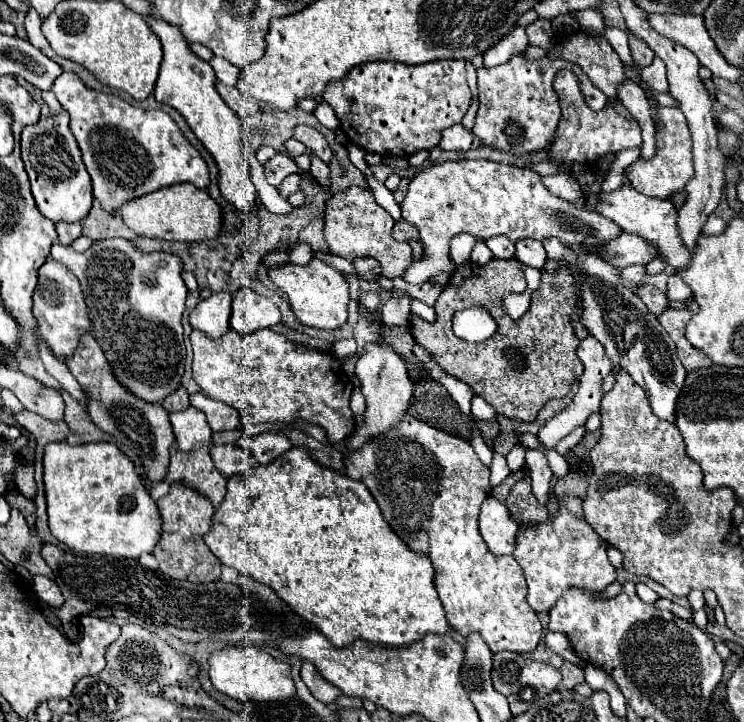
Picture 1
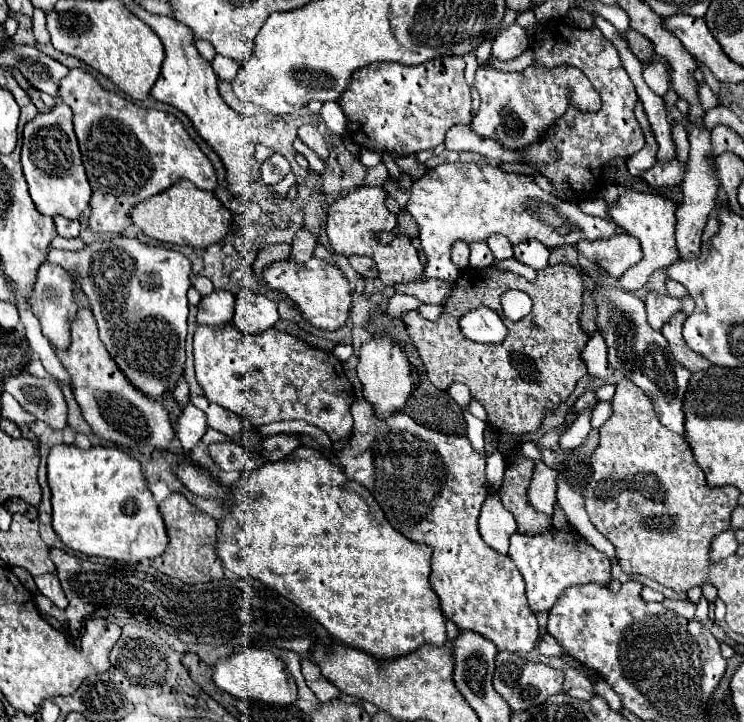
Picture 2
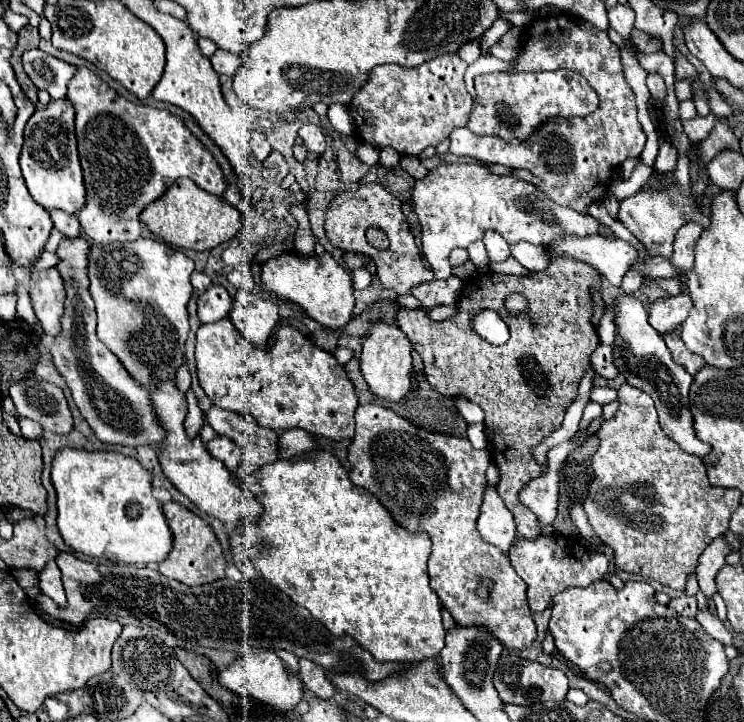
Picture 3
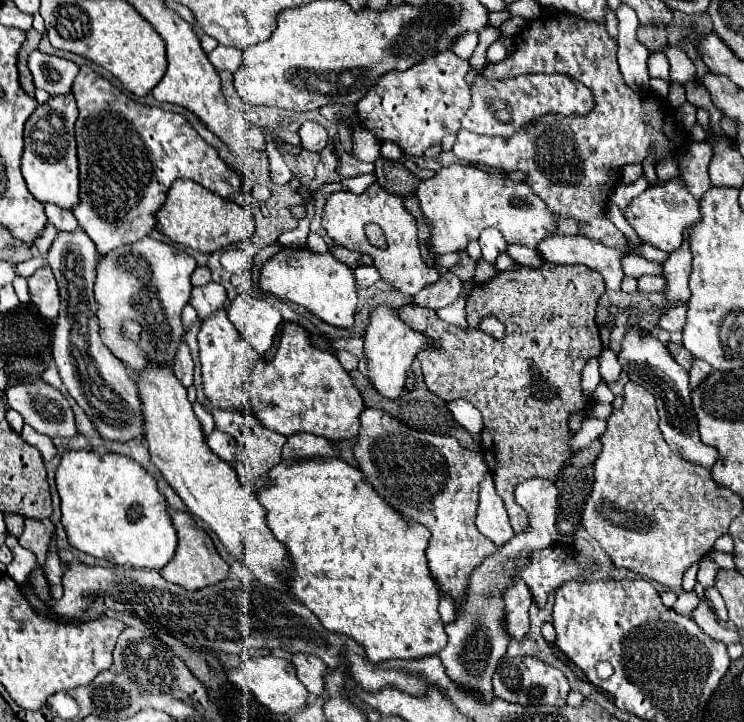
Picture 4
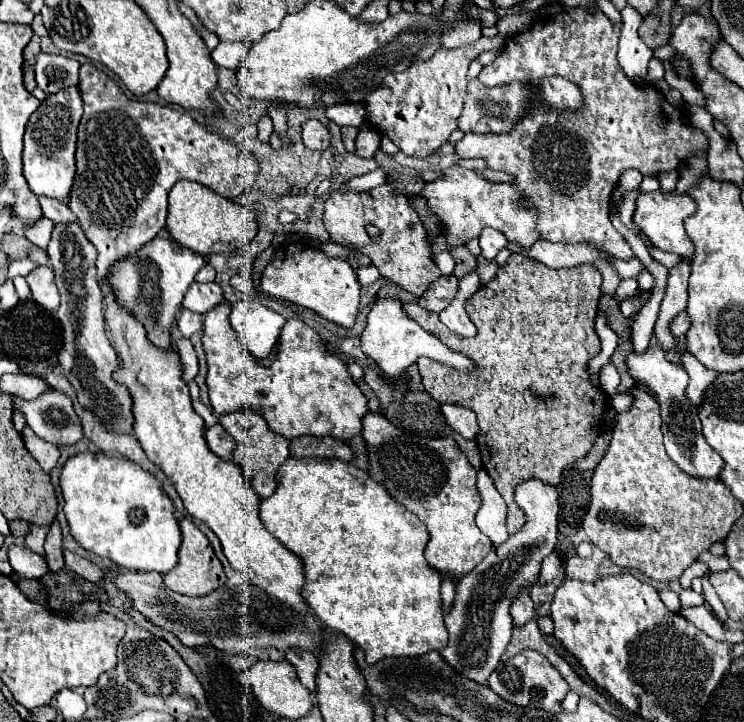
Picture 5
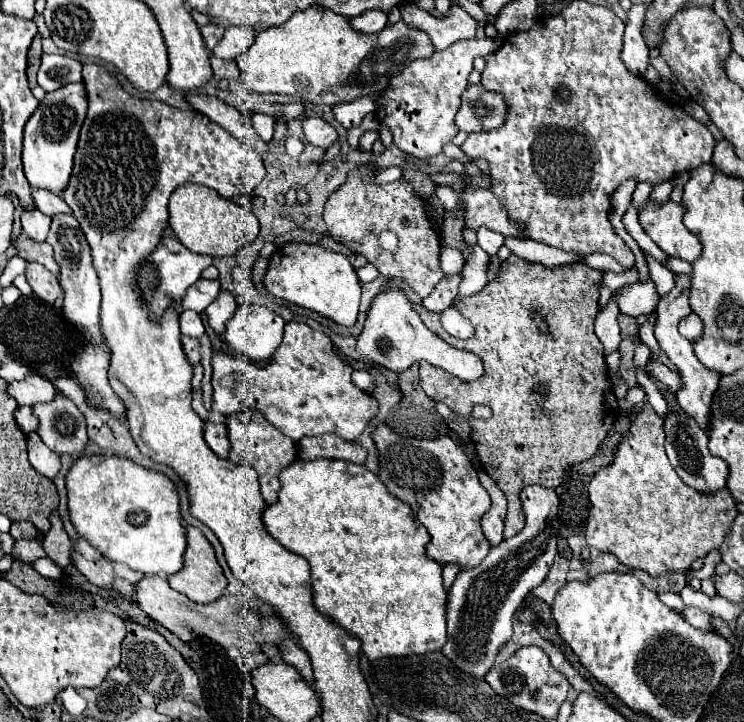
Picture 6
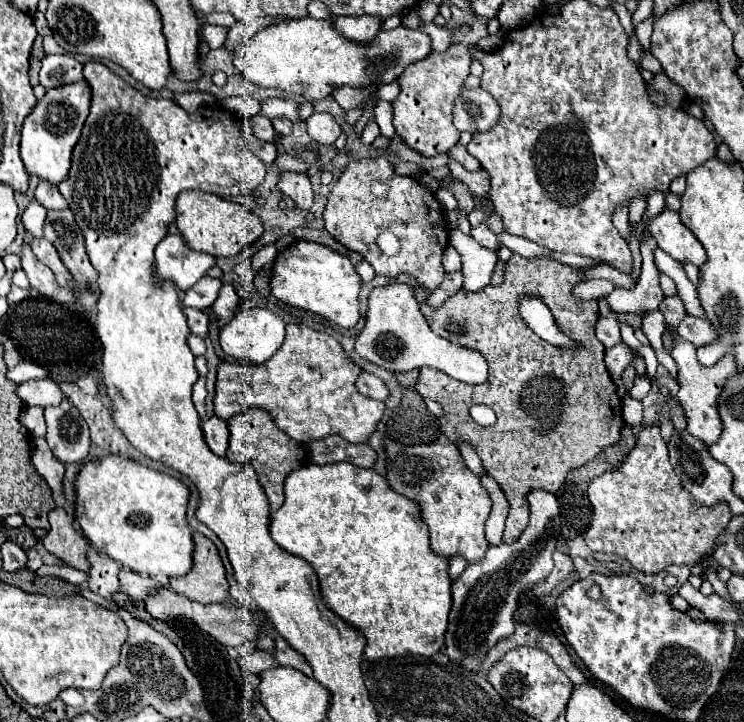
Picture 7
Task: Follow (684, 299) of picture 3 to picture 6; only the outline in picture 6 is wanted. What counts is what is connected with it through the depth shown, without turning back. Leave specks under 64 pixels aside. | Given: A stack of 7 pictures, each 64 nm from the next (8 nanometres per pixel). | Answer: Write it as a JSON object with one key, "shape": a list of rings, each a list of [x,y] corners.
{"shape":[[[696,314],[686,316],[686,318],[680,322],[680,334],[682,334],[684,338],[688,338],[690,342],[700,340],[700,336],[704,334],[704,324],[702,324],[702,320],[700,320]]]}

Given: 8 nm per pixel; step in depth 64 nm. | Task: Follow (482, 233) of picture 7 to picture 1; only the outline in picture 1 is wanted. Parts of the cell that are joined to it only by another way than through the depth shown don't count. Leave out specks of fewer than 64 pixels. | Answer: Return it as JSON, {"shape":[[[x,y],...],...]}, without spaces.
{"shape":[[[492,236],[486,240],[486,246],[492,250],[494,258],[500,258],[500,260],[514,258],[514,244],[506,236]]]}

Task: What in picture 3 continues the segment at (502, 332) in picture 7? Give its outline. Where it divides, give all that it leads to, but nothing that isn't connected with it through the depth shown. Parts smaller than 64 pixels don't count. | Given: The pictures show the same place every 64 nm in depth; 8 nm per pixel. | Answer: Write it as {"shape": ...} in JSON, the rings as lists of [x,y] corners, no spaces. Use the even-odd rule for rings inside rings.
{"shape":[[[550,260],[548,268],[542,272],[532,272],[532,276],[512,276],[512,274],[476,274],[464,284],[464,292],[458,300],[460,312],[452,320],[434,322],[430,314],[424,308],[400,308],[396,314],[398,326],[410,336],[414,342],[416,352],[420,354],[424,362],[424,374],[428,384],[442,396],[464,396],[470,402],[478,404],[486,414],[486,440],[488,440],[488,454],[490,460],[500,470],[500,480],[496,484],[496,490],[500,498],[504,500],[506,508],[514,514],[516,522],[516,534],[524,536],[528,540],[534,540],[540,534],[540,528],[536,524],[536,516],[524,508],[518,500],[518,490],[532,478],[540,476],[546,468],[546,464],[540,464],[532,456],[532,448],[538,446],[546,436],[550,436],[554,430],[562,426],[566,408],[576,400],[578,396],[578,382],[584,374],[584,370],[590,366],[590,356],[598,348],[598,334],[596,326],[592,324],[594,304],[592,304],[592,292],[600,292],[602,288],[602,276],[588,264],[580,264],[576,260]],[[510,294],[522,294],[528,300],[528,308],[524,312],[510,312],[506,308],[506,296]],[[482,310],[496,310],[498,316],[508,324],[510,340],[502,346],[492,346],[484,338],[480,338],[472,330],[472,318],[480,314]]]}

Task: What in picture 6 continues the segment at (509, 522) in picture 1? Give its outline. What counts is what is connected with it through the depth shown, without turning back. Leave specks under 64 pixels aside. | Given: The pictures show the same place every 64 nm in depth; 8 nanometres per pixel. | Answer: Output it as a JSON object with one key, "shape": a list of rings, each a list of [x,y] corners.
{"shape":[[[480,470],[478,476],[480,476],[480,484],[486,488],[486,492],[492,498],[492,506],[482,520],[482,530],[484,530],[484,536],[490,540],[490,544],[498,546],[502,542],[502,530],[504,530],[504,518],[506,518],[506,496],[484,470]]]}

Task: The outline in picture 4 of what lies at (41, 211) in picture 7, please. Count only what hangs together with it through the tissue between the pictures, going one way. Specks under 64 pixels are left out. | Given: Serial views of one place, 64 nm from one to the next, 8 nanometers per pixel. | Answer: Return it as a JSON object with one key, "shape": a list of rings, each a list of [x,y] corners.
{"shape":[[[46,224],[46,226],[40,230],[38,238],[34,238],[34,246],[36,246],[42,254],[46,254],[48,248],[50,248],[50,244],[52,244],[52,240],[54,240],[54,236],[56,236],[56,228],[52,228],[52,224]]]}

